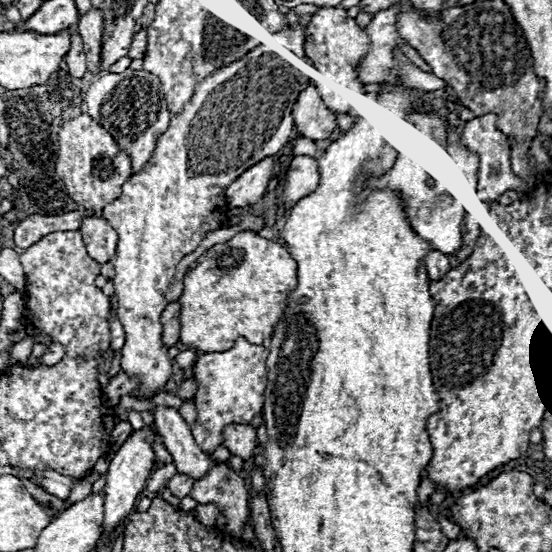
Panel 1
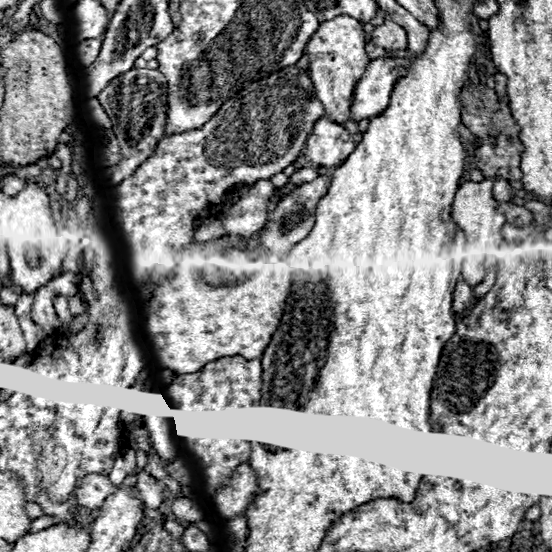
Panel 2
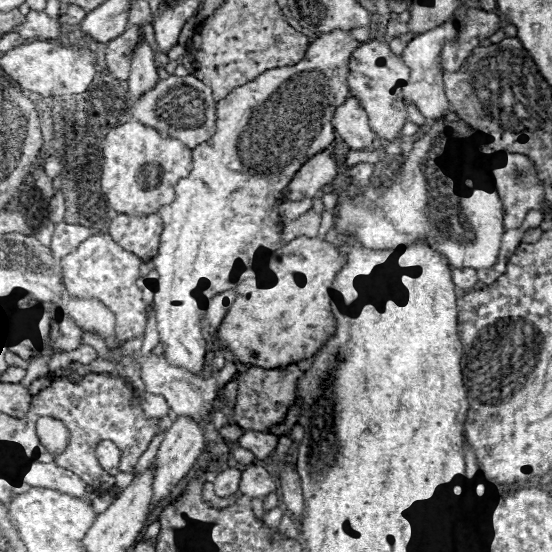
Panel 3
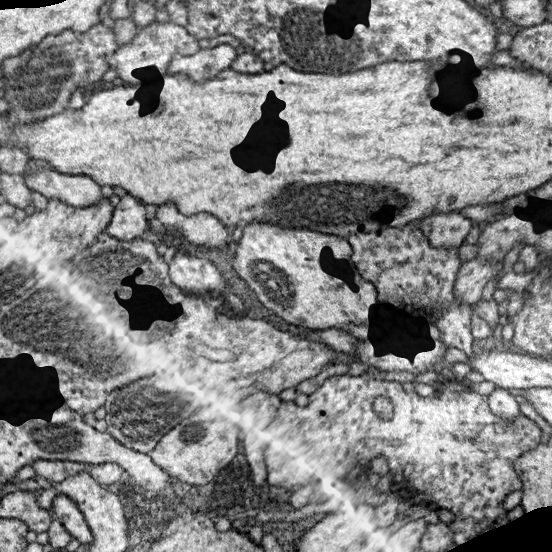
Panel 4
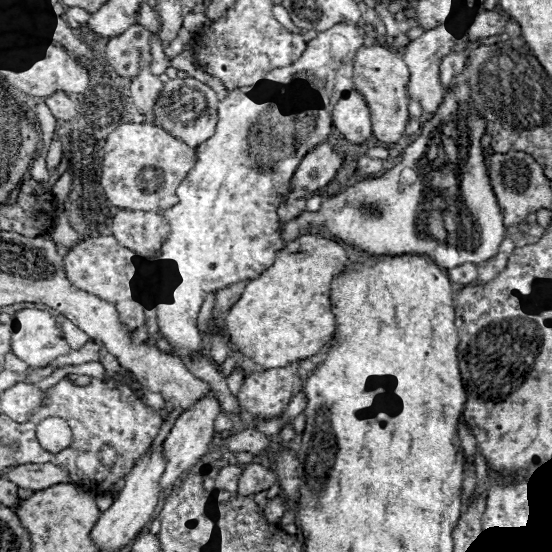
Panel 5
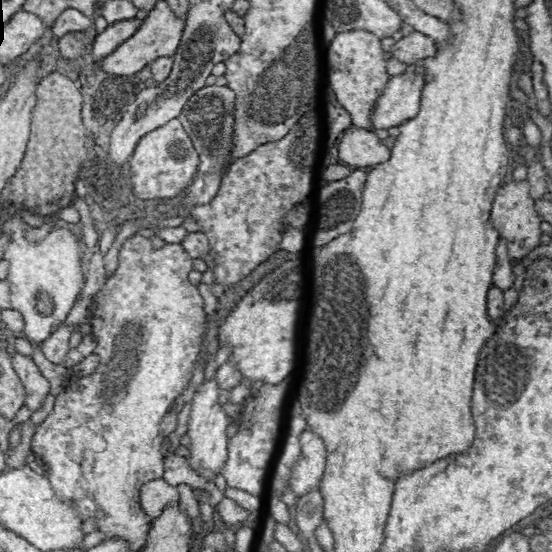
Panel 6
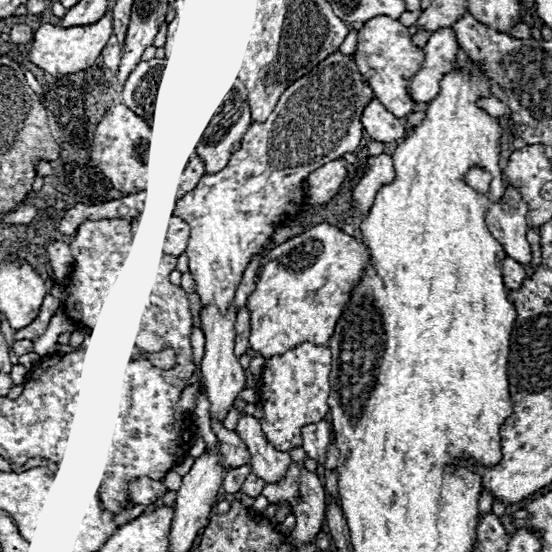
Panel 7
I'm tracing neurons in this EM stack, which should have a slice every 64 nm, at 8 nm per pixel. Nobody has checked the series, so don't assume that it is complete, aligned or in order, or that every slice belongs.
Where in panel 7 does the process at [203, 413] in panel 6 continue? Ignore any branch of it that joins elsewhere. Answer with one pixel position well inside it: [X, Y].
[318, 117]

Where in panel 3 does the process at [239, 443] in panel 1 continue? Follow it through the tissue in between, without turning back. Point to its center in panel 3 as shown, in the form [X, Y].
[262, 444]

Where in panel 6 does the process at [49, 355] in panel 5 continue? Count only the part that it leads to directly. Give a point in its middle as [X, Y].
[45, 278]

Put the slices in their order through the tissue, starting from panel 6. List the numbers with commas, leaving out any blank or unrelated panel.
6, 2, 4, 7, 1, 3, 5

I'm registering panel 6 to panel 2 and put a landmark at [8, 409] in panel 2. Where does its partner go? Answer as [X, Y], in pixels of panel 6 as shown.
[49, 422]

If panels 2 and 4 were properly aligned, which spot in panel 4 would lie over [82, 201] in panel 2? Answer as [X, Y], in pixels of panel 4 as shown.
[284, 496]

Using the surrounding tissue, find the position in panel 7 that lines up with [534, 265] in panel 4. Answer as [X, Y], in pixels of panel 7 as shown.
[280, 532]

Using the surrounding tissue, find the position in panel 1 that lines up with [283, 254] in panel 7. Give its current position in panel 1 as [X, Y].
[207, 260]

